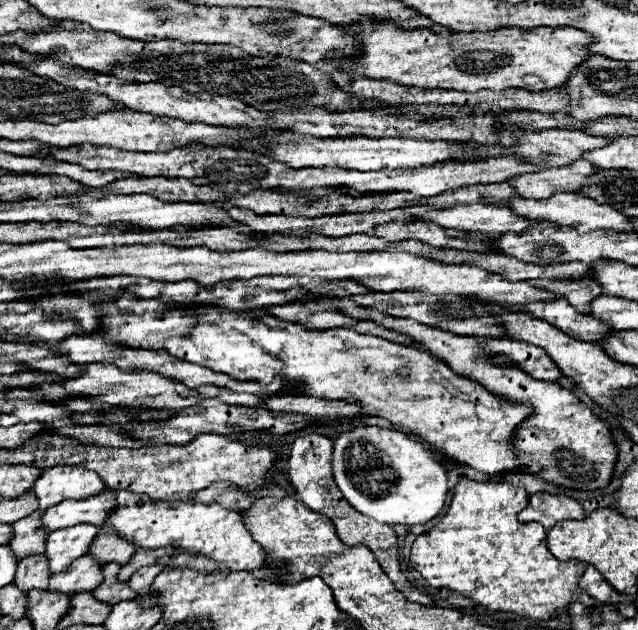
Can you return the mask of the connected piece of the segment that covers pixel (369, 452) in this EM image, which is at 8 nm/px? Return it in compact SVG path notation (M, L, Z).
M355 426L335 440L333 478L357 512L391 526L429 522L441 512L447 496L447 474L433 452L399 430L379 426Z

